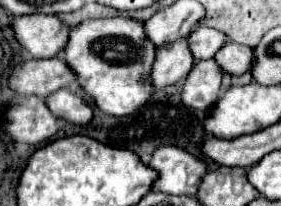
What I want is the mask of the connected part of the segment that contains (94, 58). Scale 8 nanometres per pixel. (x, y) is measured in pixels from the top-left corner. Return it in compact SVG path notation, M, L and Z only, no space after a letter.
M129 17L87 19L71 29L69 43L61 57L75 69L77 83L91 95L97 107L109 115L131 115L139 111L155 93L149 73L157 47L143 33L143 21Z

